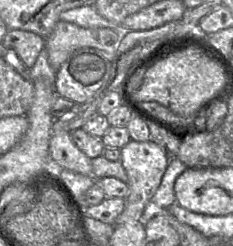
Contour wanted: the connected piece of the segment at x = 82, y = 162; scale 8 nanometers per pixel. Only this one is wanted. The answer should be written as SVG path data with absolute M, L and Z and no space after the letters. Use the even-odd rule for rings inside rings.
M70 132L52 134L49 141L49 153L57 169L64 168L84 176L93 176L92 159L74 144Z

